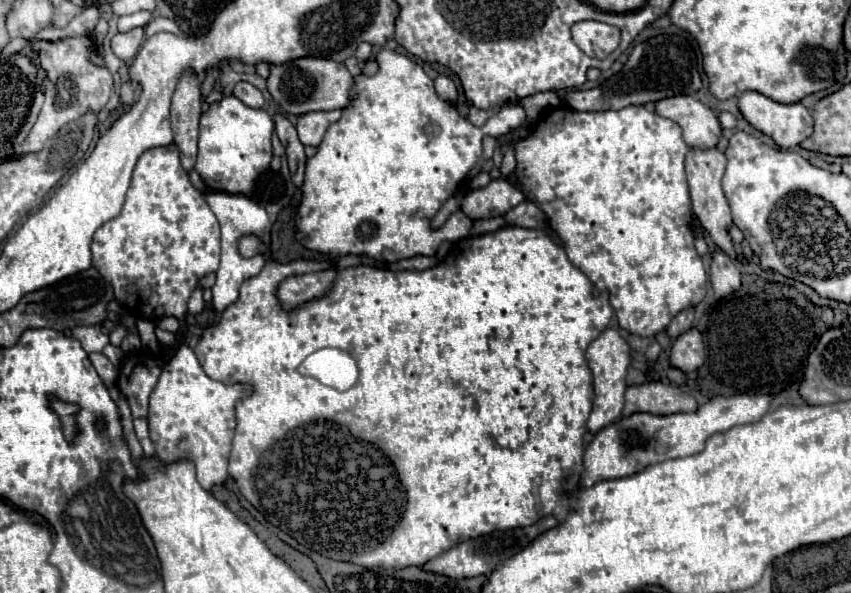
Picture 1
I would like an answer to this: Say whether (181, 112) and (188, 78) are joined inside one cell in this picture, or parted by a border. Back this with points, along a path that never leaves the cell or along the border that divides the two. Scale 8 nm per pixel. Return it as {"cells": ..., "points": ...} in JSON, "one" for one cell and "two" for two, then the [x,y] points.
{"cells":"one","points":[[189,97]]}

